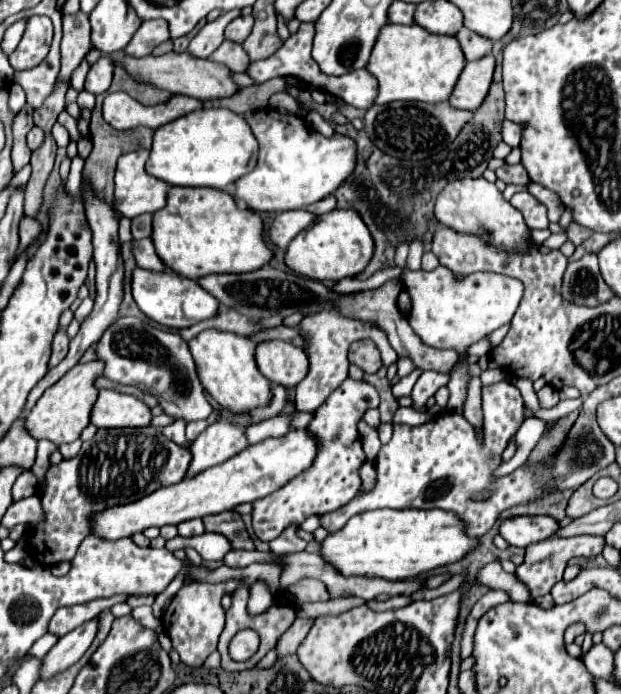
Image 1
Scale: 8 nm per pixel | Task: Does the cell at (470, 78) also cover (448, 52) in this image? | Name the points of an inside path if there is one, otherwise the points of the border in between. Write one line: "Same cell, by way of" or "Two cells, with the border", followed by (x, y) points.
Two cells, with the border (449, 101), (467, 62)

